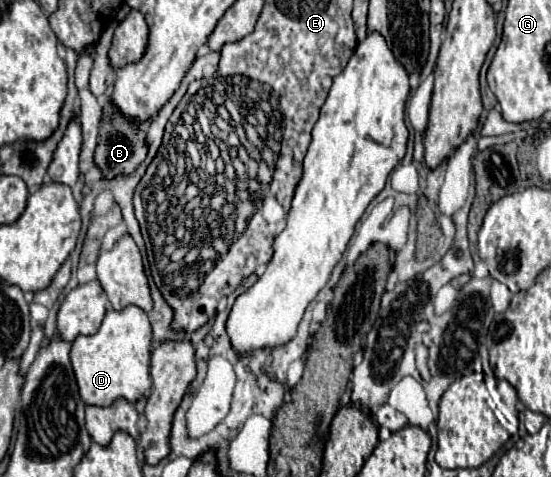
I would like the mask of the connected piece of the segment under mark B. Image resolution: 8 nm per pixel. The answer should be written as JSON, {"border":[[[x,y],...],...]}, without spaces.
{"border":[[[113,102],[103,104],[101,114],[101,132],[99,132],[99,144],[95,148],[95,166],[103,172],[105,180],[113,180],[117,176],[131,176],[137,166],[147,158],[147,136],[143,134],[145,122],[133,122],[133,118],[125,118]]]}

